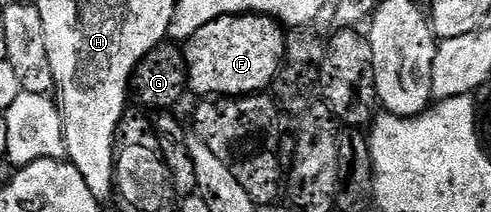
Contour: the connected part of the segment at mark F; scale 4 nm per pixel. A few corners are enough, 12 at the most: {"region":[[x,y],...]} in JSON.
{"region":[[222,16],[182,45],[199,98],[270,89],[284,29]]}

